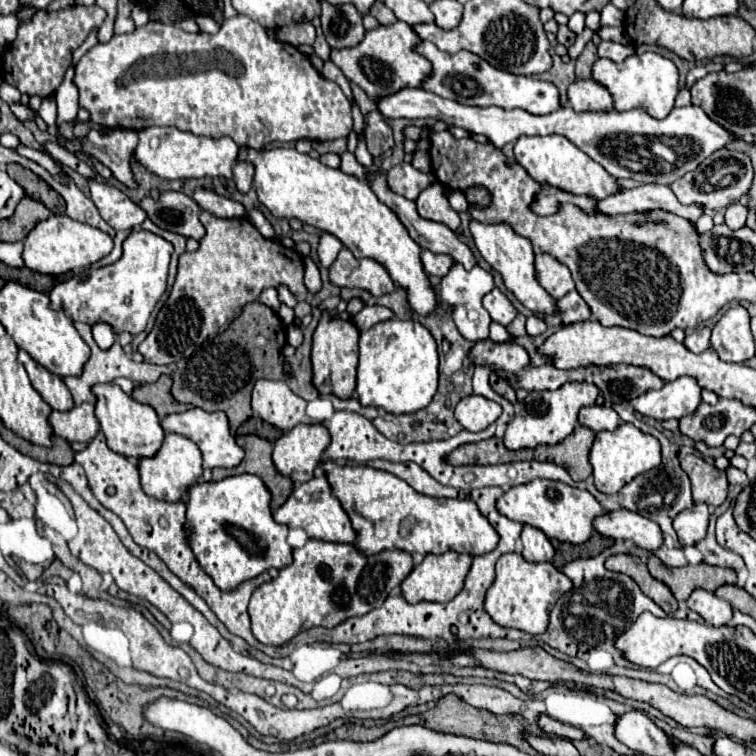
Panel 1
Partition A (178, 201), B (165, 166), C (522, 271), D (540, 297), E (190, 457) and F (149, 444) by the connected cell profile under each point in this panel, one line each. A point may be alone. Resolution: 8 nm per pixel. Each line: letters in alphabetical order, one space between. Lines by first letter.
A
B
C D
E
F

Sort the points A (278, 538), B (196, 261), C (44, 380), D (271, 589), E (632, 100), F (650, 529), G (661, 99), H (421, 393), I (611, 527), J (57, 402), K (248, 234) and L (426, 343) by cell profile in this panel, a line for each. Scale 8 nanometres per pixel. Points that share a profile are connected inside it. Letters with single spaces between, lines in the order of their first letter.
A
B K
C J
D
E G
F I
H L

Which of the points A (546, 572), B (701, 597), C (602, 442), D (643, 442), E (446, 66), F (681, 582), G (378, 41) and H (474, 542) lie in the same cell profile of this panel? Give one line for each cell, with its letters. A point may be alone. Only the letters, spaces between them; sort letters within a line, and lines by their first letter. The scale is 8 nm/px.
A
B
C D
E
F
G
H

